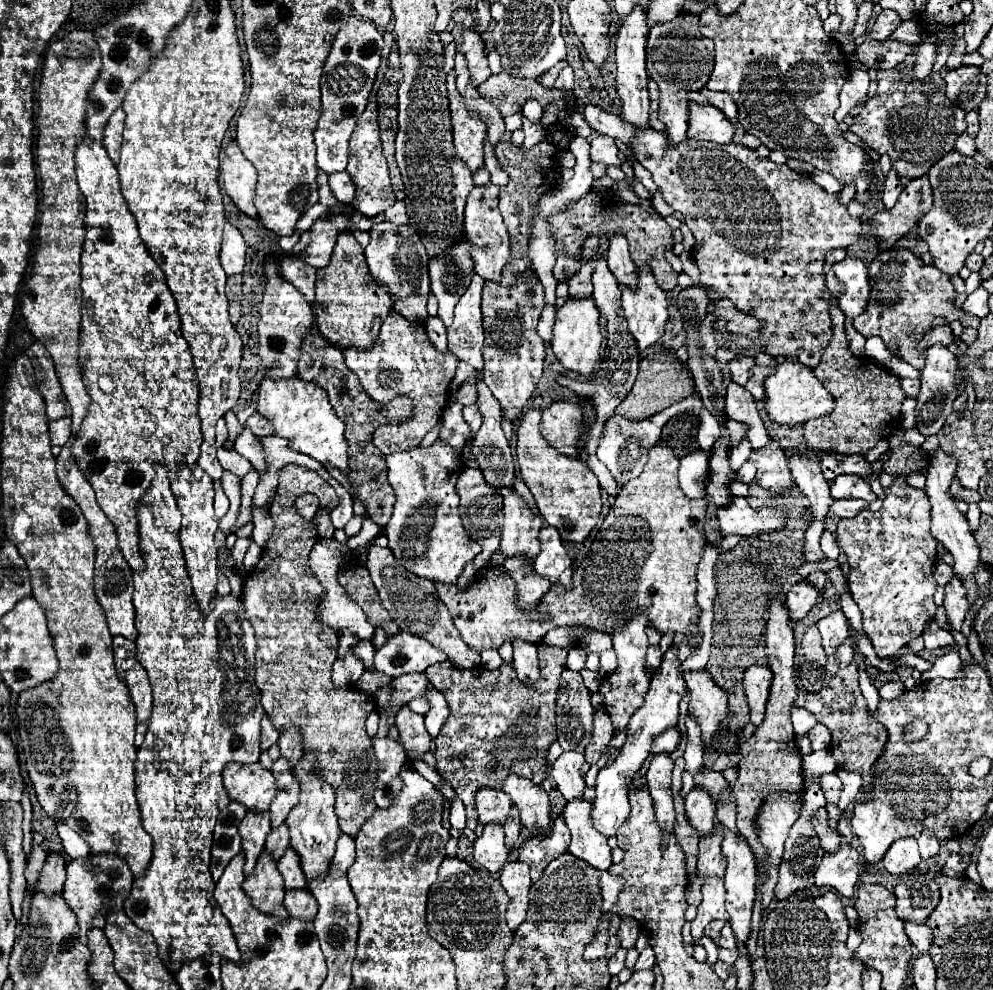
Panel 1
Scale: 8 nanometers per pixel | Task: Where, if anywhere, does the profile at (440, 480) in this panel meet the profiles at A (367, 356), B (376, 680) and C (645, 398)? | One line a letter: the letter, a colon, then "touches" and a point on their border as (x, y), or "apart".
A: touches (402, 450)
B: apart
C: apart

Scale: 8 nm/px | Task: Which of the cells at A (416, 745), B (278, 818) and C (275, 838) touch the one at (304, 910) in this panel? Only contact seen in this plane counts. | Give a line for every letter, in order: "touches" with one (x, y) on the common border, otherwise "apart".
A: apart
B: apart
C: apart

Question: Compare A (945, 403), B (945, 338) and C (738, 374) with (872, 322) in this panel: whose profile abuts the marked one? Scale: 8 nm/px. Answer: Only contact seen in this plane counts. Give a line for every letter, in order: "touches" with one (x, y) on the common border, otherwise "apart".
A: touches (924, 361)
B: touches (925, 335)
C: apart

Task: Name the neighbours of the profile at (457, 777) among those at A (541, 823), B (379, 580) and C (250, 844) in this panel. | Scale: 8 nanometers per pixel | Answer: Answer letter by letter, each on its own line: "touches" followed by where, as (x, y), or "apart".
A: touches (521, 777)
B: touches (460, 667)
C: apart

